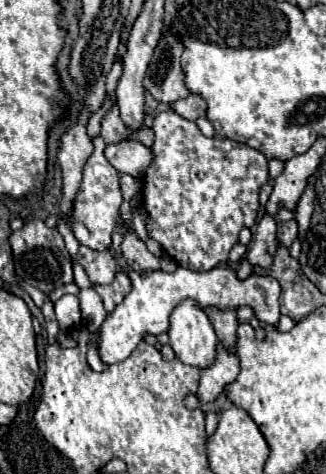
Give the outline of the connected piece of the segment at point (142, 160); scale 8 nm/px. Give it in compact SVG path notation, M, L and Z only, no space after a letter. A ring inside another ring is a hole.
M125 141L125 145L107 145L105 157L119 173L139 177L151 165L153 151L139 141Z

